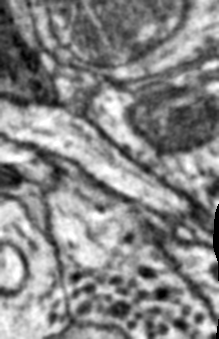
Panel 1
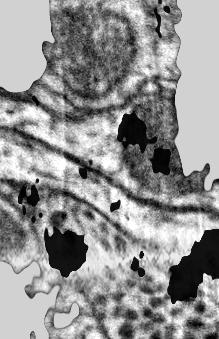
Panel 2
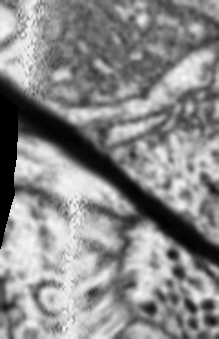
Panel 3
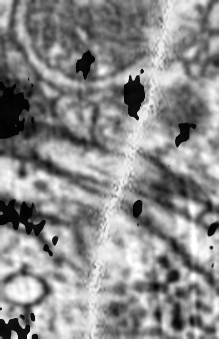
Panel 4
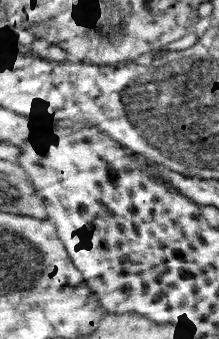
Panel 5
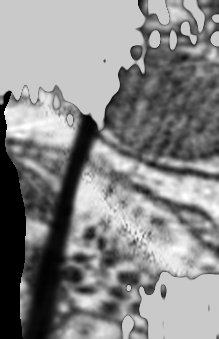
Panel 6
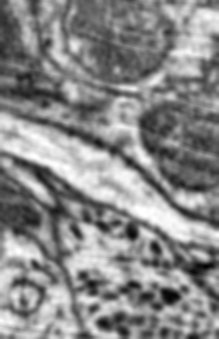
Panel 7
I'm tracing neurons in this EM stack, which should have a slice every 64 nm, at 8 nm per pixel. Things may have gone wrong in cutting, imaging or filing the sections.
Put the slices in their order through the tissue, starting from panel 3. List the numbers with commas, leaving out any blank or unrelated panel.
3, 4, 1, 7, 2, 6, 5

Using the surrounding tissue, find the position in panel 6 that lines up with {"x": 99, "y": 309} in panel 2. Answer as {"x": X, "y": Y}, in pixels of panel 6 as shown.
{"x": 67, "y": 282}

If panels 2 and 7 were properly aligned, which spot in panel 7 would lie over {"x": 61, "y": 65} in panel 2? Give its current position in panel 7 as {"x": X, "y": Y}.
{"x": 84, "y": 45}

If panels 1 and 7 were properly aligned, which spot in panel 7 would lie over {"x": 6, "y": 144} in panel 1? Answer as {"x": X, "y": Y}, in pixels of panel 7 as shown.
{"x": 19, "y": 163}

